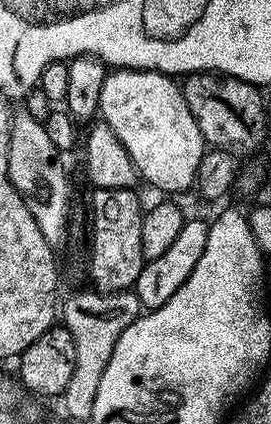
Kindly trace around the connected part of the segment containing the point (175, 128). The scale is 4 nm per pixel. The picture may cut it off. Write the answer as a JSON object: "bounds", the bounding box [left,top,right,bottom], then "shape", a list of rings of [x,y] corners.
{"bounds":[97,68,207,196],"shape":[[[113,68],[106,73],[105,79],[103,80],[103,92],[99,92],[99,104],[97,105],[100,117],[109,125],[111,128],[111,132],[115,132],[115,136],[121,143],[123,144],[123,148],[127,150],[129,155],[131,156],[131,160],[135,164],[135,168],[137,169],[138,175],[142,179],[145,178],[150,182],[151,185],[154,186],[157,190],[166,190],[166,195],[169,196],[177,196],[173,194],[177,194],[180,190],[185,190],[194,185],[197,180],[197,169],[199,168],[199,164],[201,163],[201,158],[206,152],[207,143],[205,137],[201,135],[199,132],[199,128],[195,124],[195,120],[191,116],[191,112],[187,108],[187,100],[184,96],[181,95],[181,86],[178,85],[170,75],[168,74],[160,74],[157,70],[126,70],[124,68]]]}

